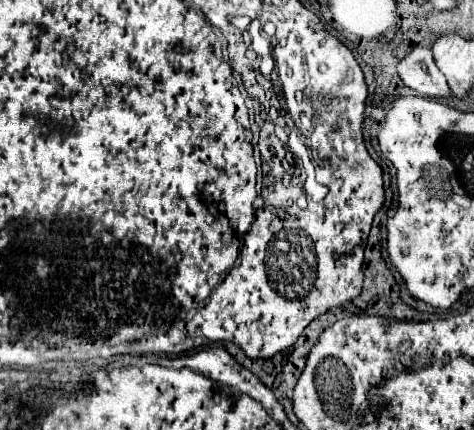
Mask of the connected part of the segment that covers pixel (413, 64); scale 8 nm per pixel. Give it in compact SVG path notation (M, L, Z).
M414 47L412 53L408 53L398 63L398 73L410 89L424 97L432 99L450 99L452 91L444 79L444 73L436 67L436 61L432 59L432 51L424 47Z

